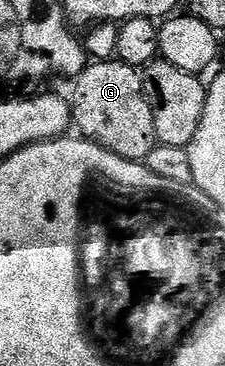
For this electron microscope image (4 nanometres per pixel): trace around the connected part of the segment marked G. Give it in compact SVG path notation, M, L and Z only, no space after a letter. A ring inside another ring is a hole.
M118 61L92 62L80 75L74 76L75 92L69 95L74 126L78 134L101 145L117 157L146 160L155 146L153 109L145 97L143 76L136 68Z

